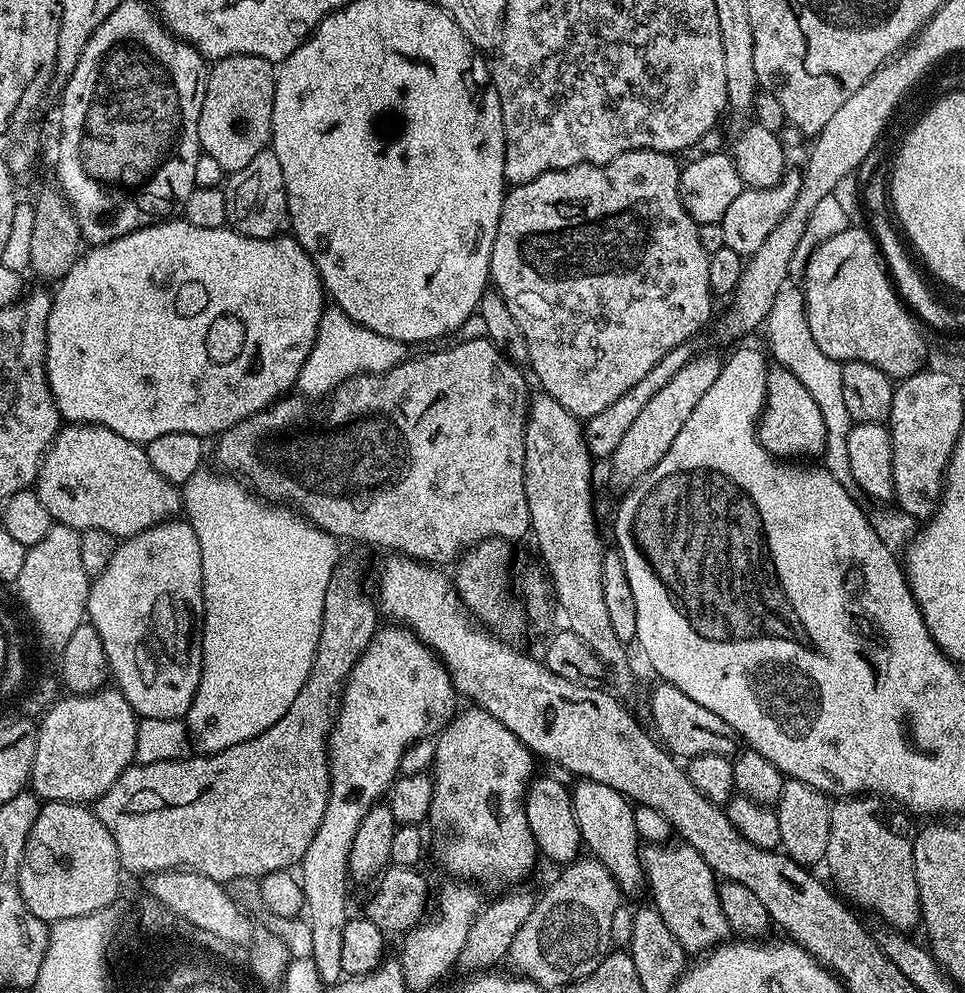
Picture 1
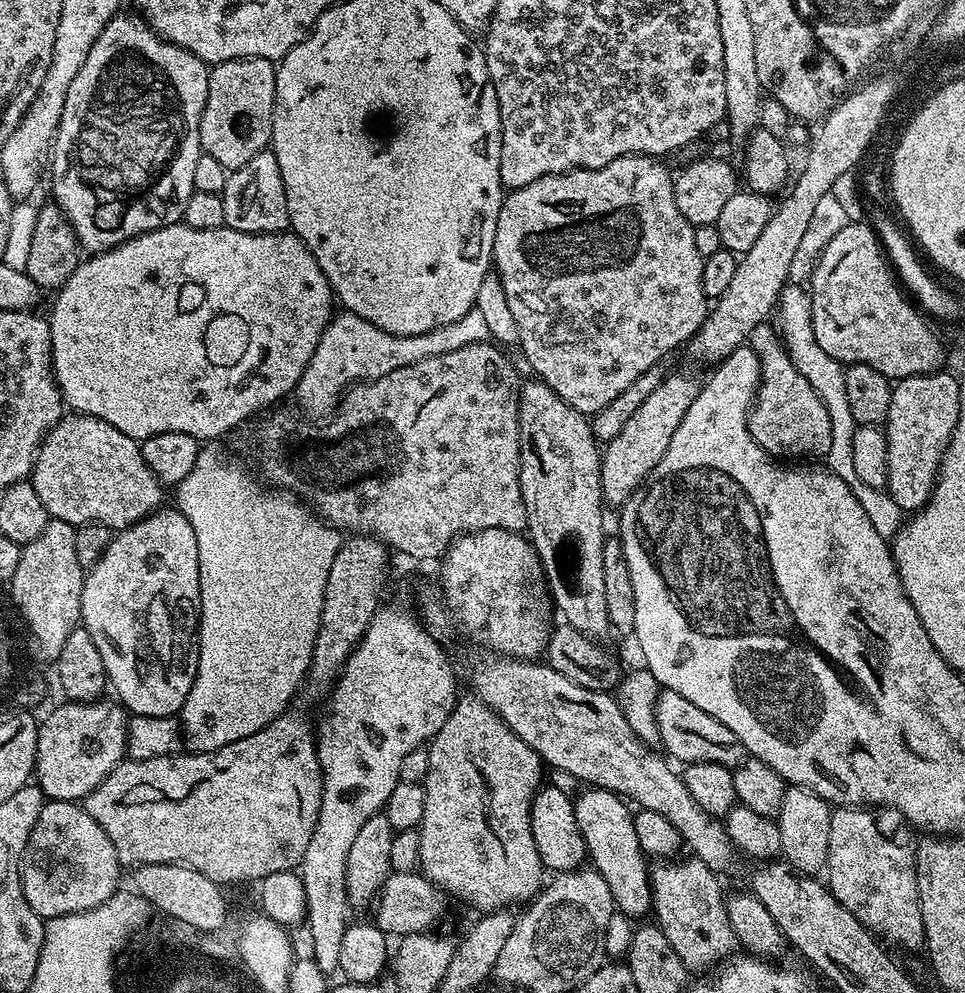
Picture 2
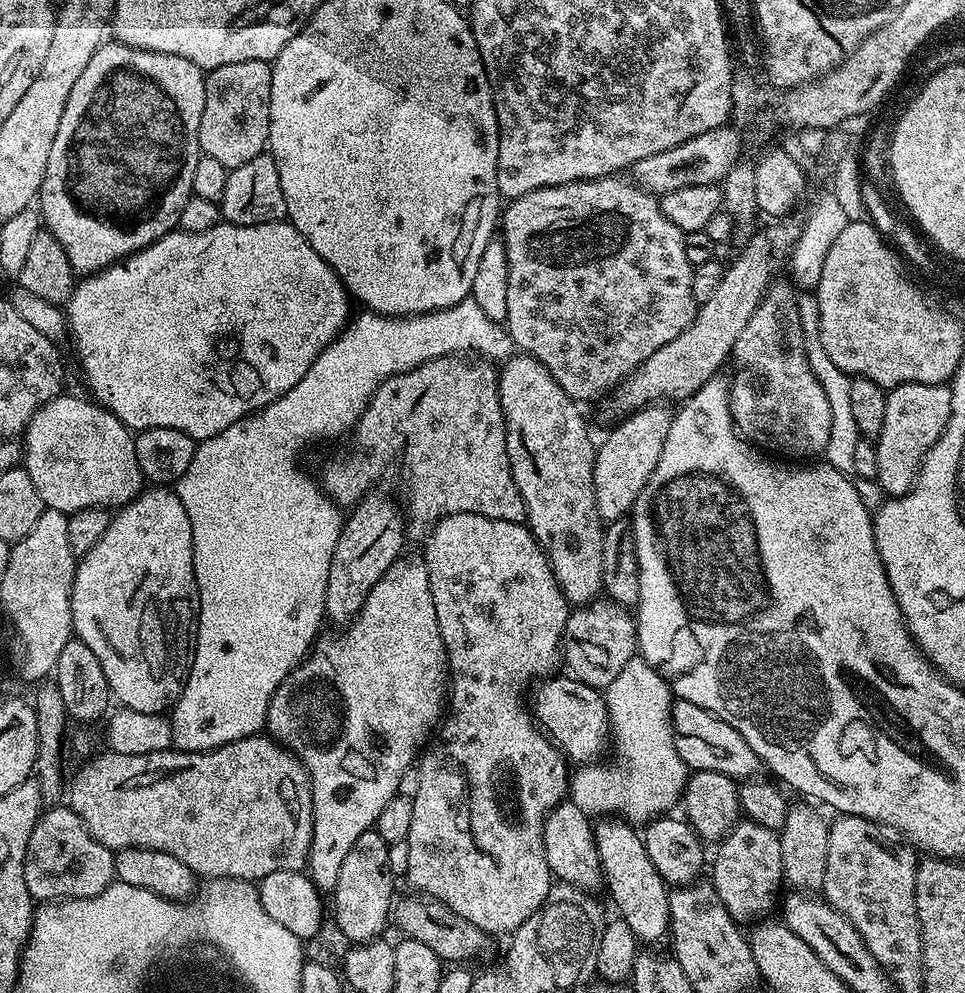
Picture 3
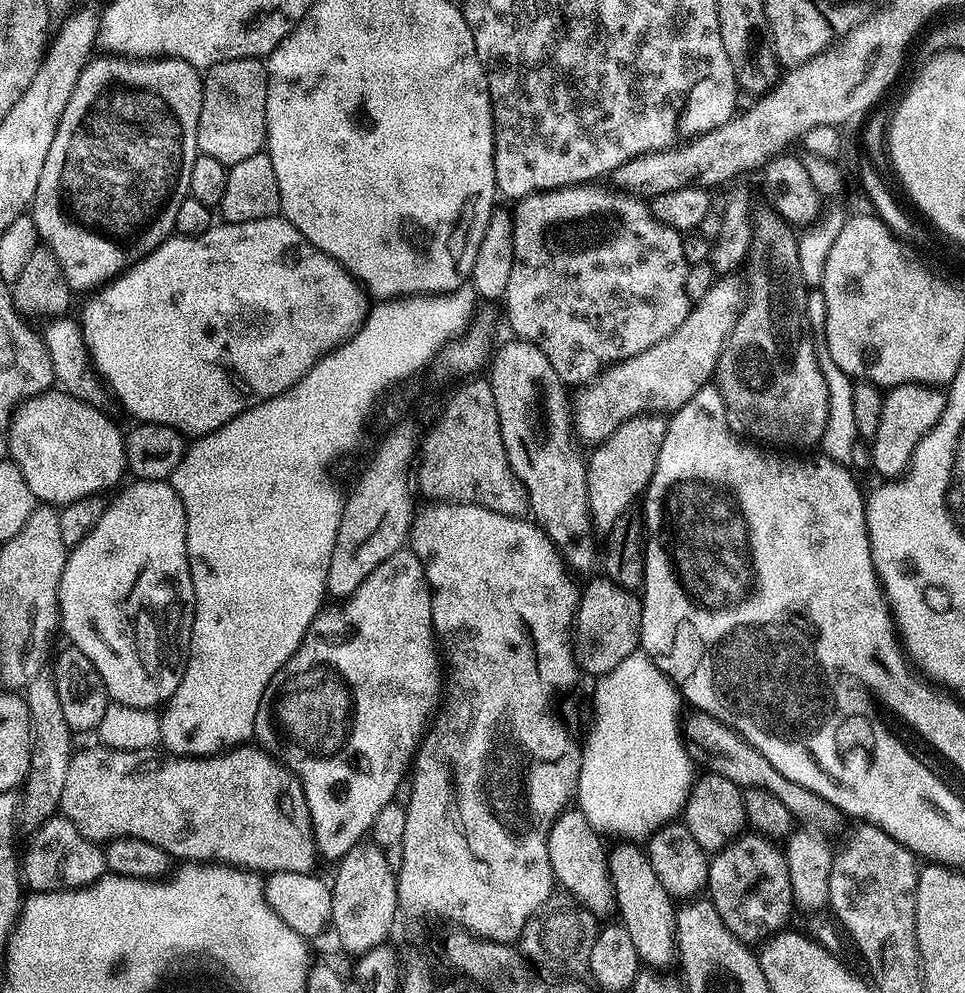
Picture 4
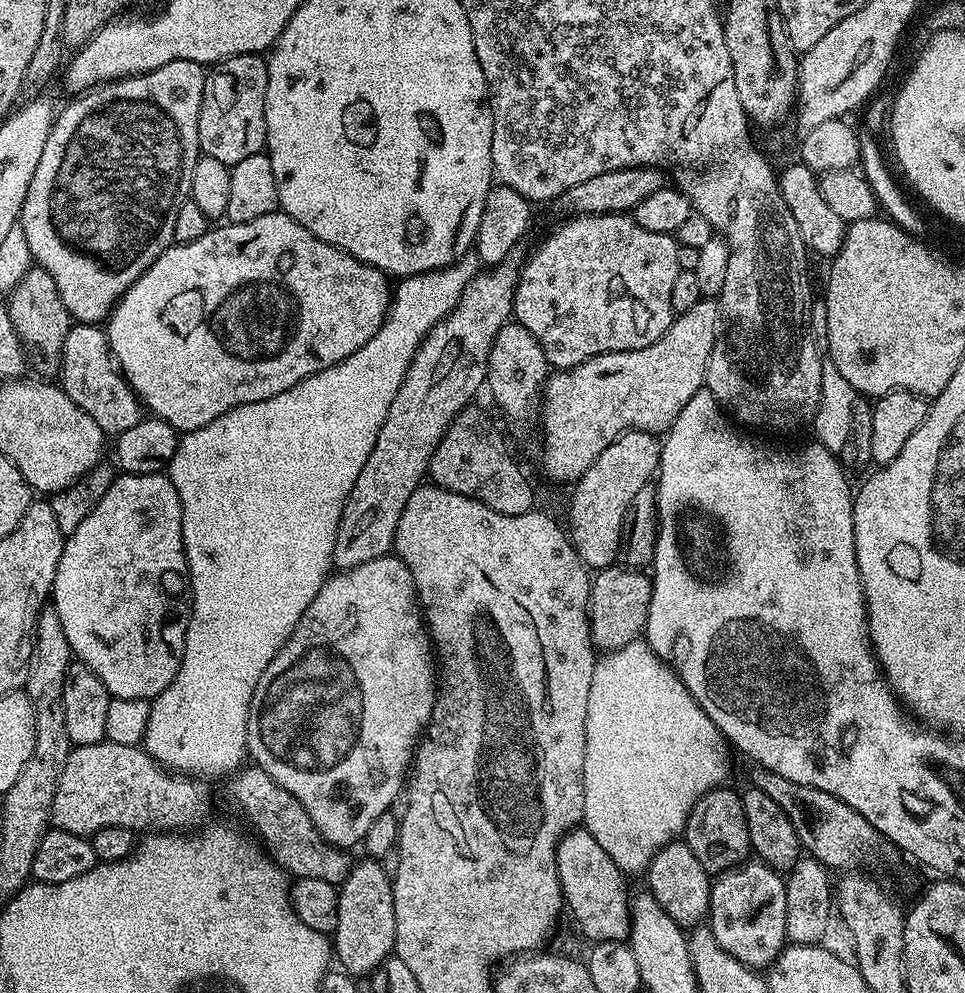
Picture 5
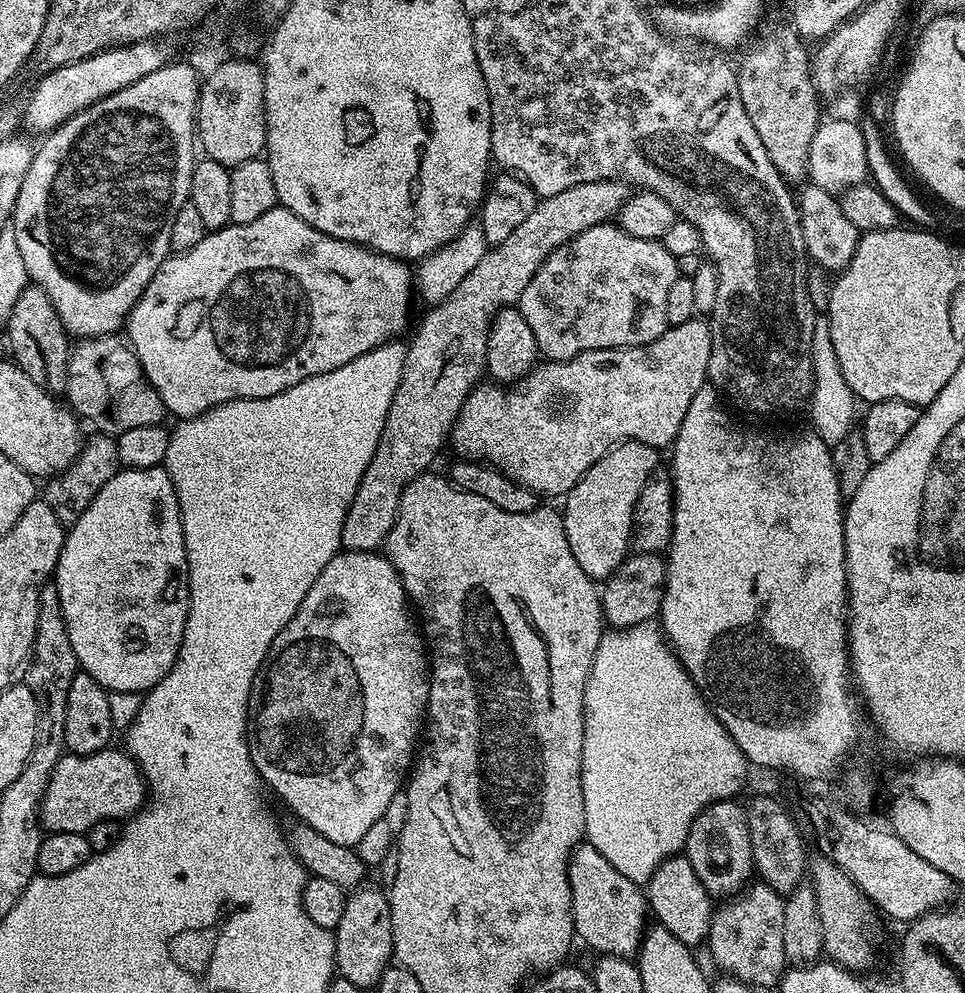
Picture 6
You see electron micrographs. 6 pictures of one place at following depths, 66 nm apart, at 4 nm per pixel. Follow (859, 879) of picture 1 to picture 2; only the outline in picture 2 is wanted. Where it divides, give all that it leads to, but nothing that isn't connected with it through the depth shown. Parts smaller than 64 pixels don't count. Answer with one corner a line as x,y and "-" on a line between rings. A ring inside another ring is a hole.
840,806
830,818
830,850
826,865
826,887
862,926
885,945
893,944
896,948
905,948
912,952
924,948
924,927
922,926
922,906
918,898
916,881
916,849
910,843
903,844
888,833
888,828
880,824
873,809
868,806

